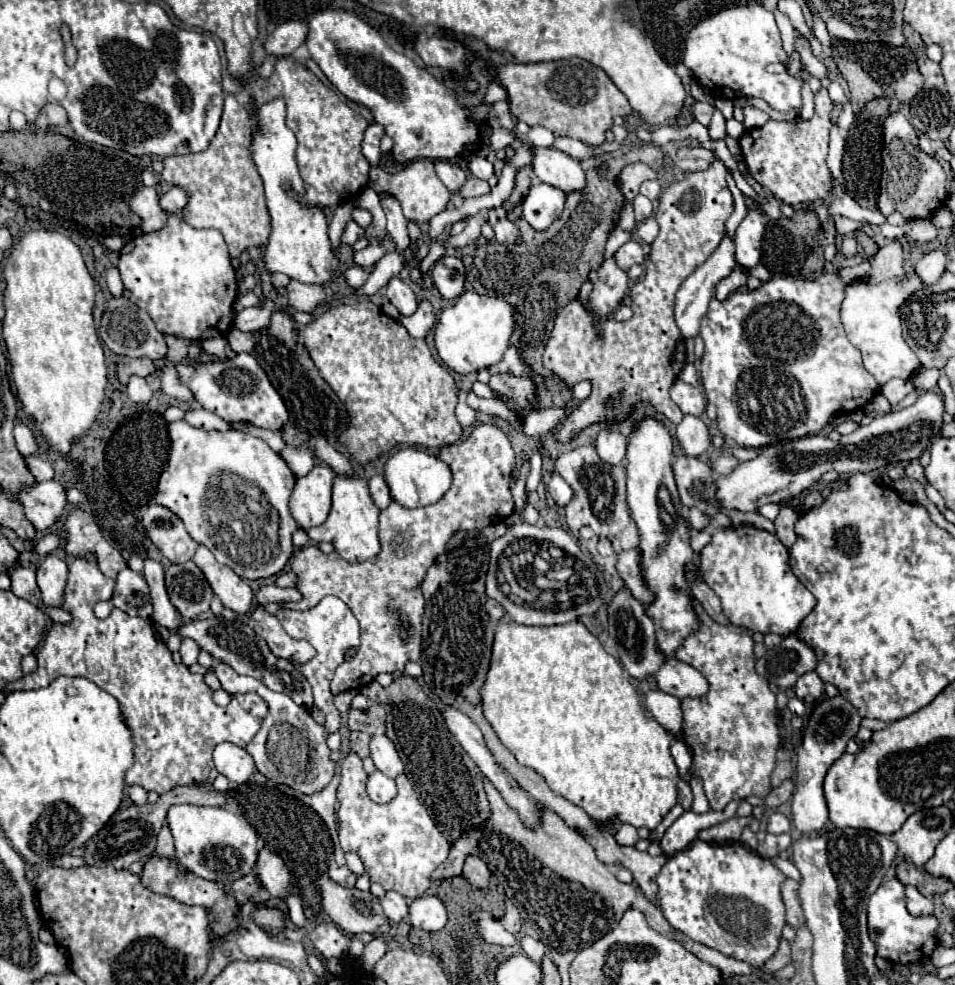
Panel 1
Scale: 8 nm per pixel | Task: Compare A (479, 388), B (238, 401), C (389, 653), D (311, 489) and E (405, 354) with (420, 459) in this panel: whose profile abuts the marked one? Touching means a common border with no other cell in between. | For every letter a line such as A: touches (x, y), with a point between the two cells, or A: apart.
A: apart
B: apart
C: touches (443, 493)
D: apart
E: touches (413, 446)

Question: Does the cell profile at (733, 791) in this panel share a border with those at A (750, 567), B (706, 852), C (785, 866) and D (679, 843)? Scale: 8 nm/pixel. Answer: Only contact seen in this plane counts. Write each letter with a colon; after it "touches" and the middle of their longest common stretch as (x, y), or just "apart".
A: touches (738, 625)
B: apart
C: apart
D: touches (725, 807)

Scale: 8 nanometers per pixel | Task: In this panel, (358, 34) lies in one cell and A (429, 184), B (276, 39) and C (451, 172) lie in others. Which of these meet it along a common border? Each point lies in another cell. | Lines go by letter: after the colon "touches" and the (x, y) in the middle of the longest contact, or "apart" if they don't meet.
A: touches (417, 158)
B: touches (306, 34)
C: touches (444, 159)

